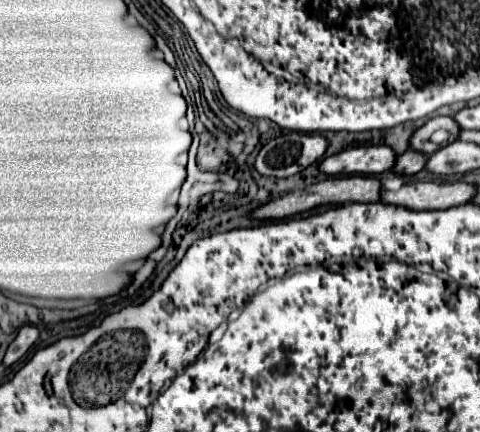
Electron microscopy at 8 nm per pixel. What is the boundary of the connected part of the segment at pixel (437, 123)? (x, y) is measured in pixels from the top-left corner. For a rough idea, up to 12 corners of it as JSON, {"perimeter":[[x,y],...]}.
{"perimeter":[[432,117],[410,137],[410,149],[430,155],[438,145],[430,135],[438,129],[454,141],[460,127],[452,117]]}

